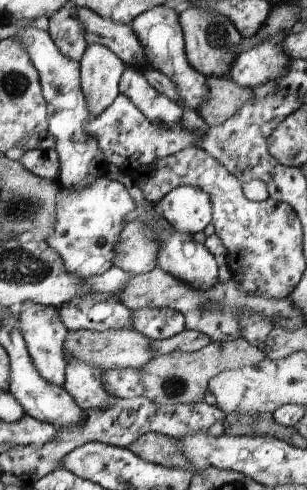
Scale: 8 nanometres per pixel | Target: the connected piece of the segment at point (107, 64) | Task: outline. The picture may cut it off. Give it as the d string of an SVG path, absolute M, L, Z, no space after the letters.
M97 43L87 47L80 62L82 90L95 118L114 104L127 65L109 47Z

